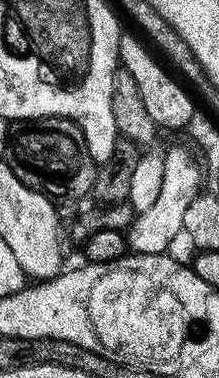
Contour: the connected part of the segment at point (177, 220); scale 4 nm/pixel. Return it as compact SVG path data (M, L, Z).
M172 147L163 154L164 178L159 198L148 210L137 214L126 231L127 246L131 252L160 254L167 252L176 237L180 237L188 204L199 194L202 175L189 151L184 147Z

